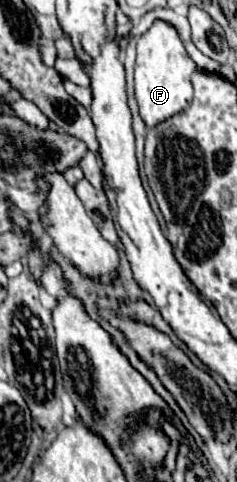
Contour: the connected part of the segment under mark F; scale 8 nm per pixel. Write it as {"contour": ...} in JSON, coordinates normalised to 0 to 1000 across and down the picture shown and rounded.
{"contour":[[[654,46],[578,87],[578,129],[570,129],[570,203],[586,212],[586,237],[620,266],[713,249],[747,232],[781,232],[814,207],[806,154],[823,149],[823,129],[772,100],[730,54],[705,46]]]}

